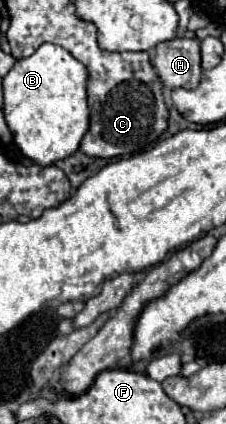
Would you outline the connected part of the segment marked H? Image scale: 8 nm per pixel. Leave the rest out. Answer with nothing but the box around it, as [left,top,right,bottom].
[153,38,201,88]

